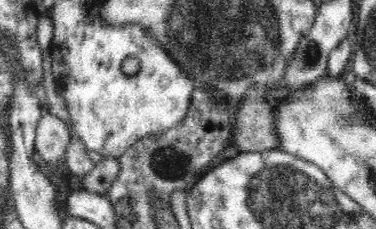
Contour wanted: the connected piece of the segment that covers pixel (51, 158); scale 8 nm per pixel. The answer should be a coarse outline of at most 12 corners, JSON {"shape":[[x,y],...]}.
{"shape":[[42,112],[35,151],[46,167],[64,163],[70,133],[64,120]]}

